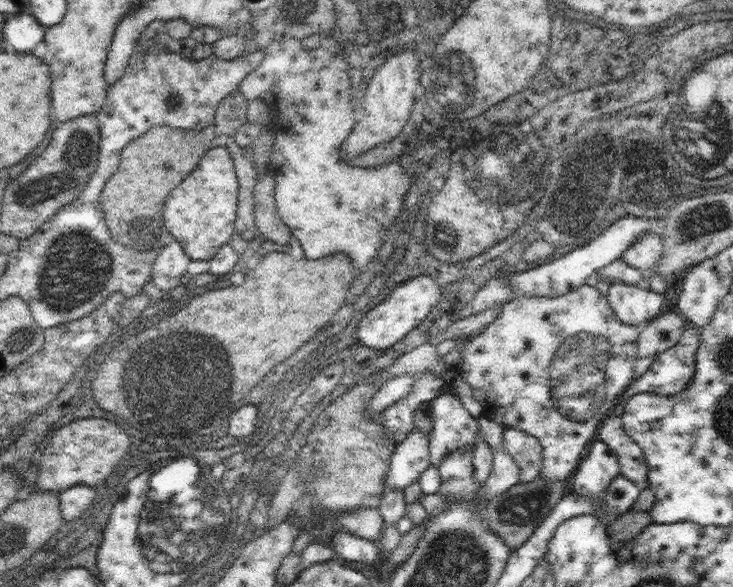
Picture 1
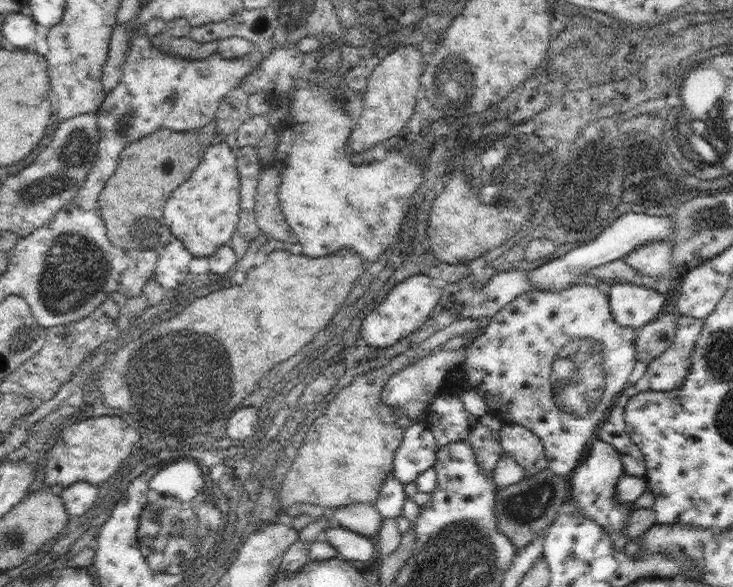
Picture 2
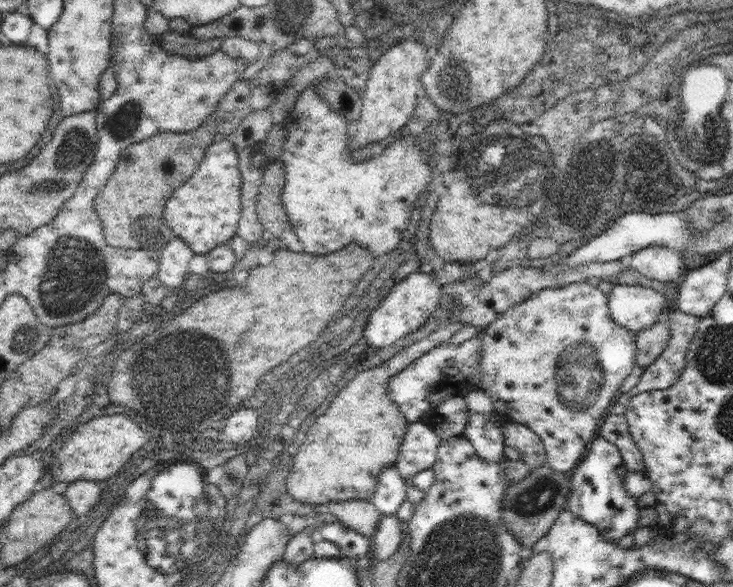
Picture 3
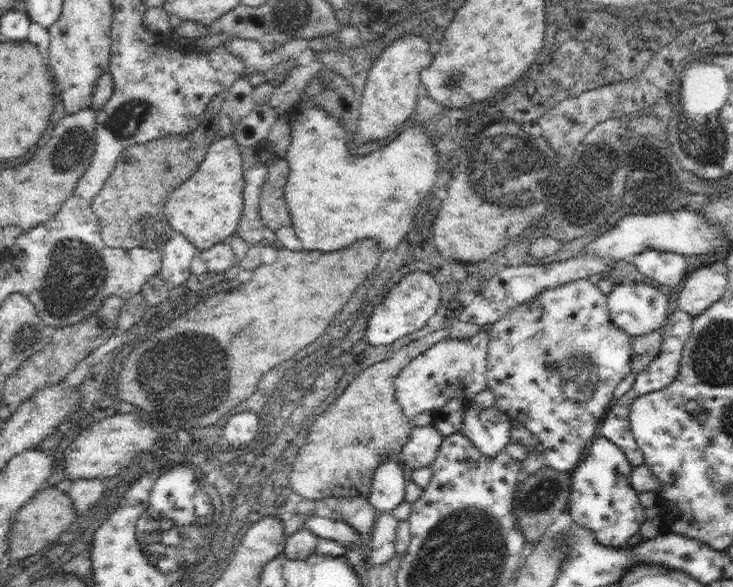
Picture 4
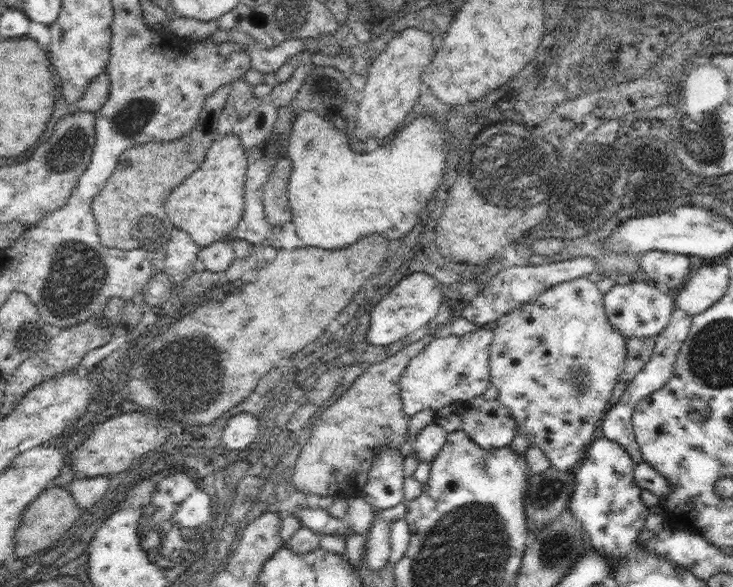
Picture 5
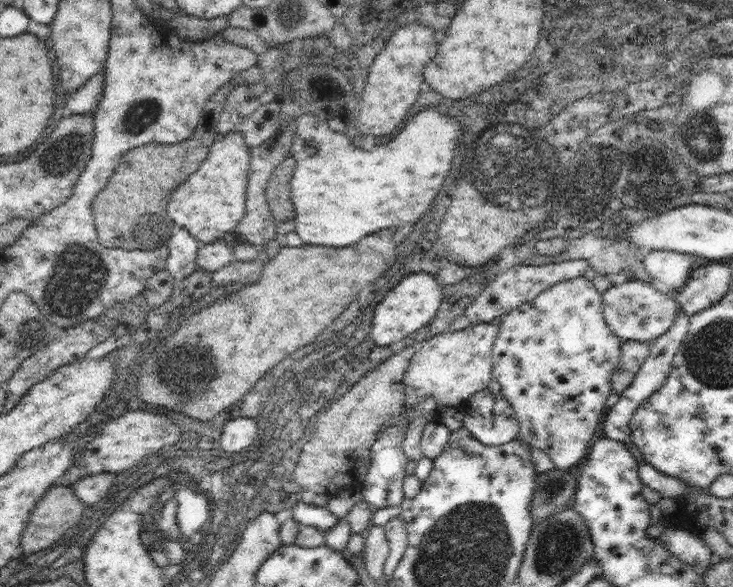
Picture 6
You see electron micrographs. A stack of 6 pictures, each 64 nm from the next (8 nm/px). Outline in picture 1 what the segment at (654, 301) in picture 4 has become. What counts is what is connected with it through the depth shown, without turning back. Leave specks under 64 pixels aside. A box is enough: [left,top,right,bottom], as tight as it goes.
[607,283,664,327]

